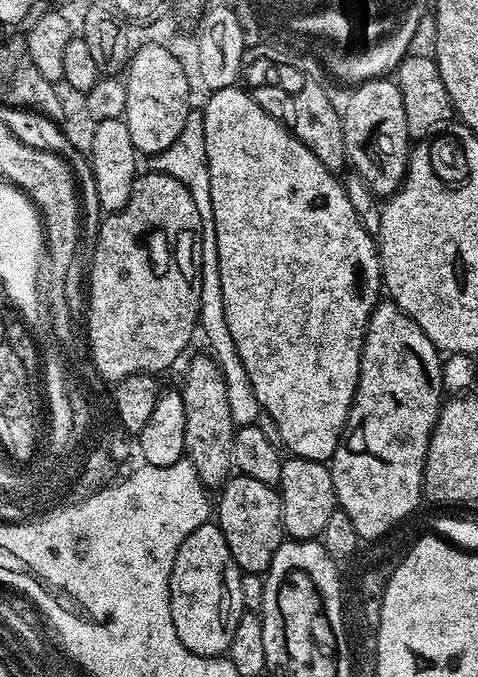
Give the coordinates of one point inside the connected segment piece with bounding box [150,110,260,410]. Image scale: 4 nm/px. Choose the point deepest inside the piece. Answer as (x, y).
(185, 159)

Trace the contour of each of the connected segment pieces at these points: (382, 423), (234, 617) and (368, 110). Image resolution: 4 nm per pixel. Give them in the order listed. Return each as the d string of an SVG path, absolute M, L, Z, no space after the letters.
M395 302L384 303L377 303L376 309L370 314L352 409L330 461L339 511L347 514L350 522L354 522L354 530L358 530L364 542L386 535L422 501L426 454L446 396L442 382L441 353Z
M209 522L198 526L182 542L168 580L168 601L174 630L178 630L178 638L182 638L186 650L199 656L223 657L227 653L230 638L234 638L234 626L238 626L246 611L241 575L219 524Z
M381 78L379 80L367 80L365 84L355 85L351 92L352 97L349 98L348 105L342 108L344 149L351 167L363 178L366 186L377 198L387 198L399 188L405 174L408 173L410 137L406 130L406 110L402 106L400 86L395 79Z

